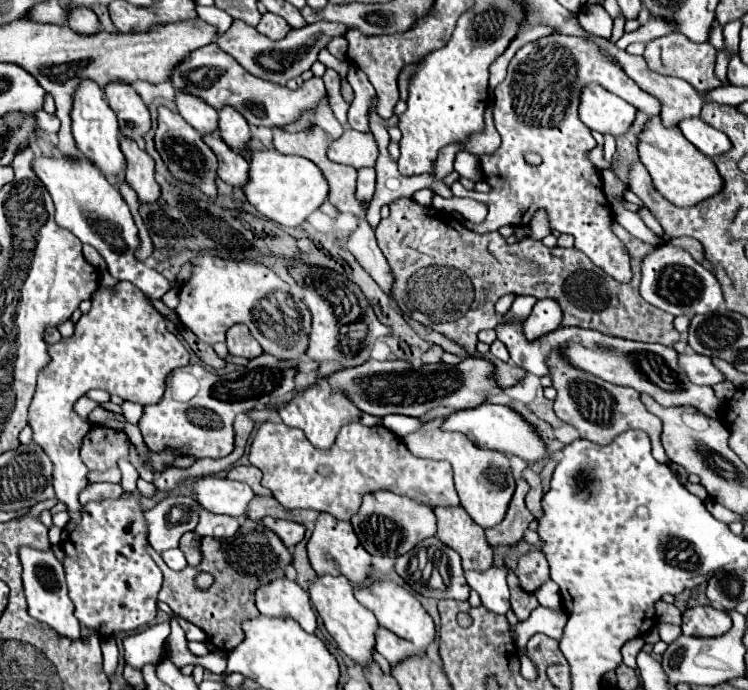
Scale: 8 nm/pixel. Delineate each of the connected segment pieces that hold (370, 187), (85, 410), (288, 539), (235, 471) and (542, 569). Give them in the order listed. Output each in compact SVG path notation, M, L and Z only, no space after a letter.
M359 168L357 172L357 198L371 200L375 192L375 168Z
M83 396L83 398L79 398L79 400L75 402L75 412L77 412L81 418L87 418L93 408L97 408L97 402L89 400L87 396Z
M269 516L261 518L261 522L263 522L269 530L273 530L273 532L283 540L283 544L285 544L287 548L293 548L297 542L303 540L303 534L305 534L303 524L289 522L289 520L275 520L275 518L269 518Z
M233 466L233 468L229 470L227 478L249 484L251 490L255 490L255 494L259 494L259 496L261 496L261 494L263 494L263 496L271 494L271 490L263 488L263 484L261 484L261 470L257 470L255 466Z
M537 550L521 556L515 574L519 576L519 582L521 582L523 590L535 592L541 584L545 584L549 580L549 566L547 566L545 556Z

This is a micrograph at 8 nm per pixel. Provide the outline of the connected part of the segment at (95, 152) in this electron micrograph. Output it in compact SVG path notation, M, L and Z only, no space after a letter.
M83 80L81 86L75 92L73 98L73 110L71 110L71 120L73 120L73 138L77 142L77 148L81 150L81 154L93 164L97 166L105 176L117 178L119 174L125 172L125 156L121 152L119 146L119 126L117 126L117 116L113 114L113 110L109 108L103 90L91 82L91 80Z

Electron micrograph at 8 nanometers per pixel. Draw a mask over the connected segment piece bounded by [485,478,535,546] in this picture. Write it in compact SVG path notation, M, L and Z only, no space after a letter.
M519 478L505 520L495 528L485 530L485 538L491 546L515 546L523 538L525 530L535 520L535 516L525 506L525 494L527 492L529 492L527 480Z

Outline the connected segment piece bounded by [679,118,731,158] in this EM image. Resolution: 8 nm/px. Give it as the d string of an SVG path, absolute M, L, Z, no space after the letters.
M687 118L687 122L679 124L679 128L683 136L707 158L715 158L731 150L731 140L723 132L705 124L701 118Z

